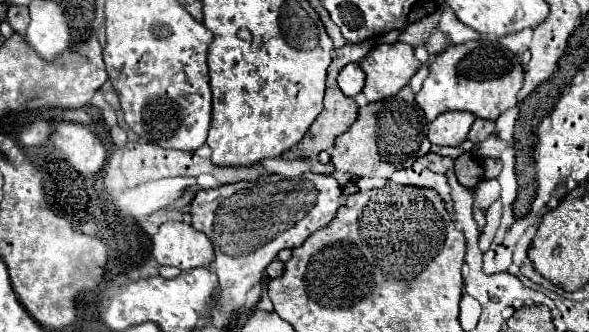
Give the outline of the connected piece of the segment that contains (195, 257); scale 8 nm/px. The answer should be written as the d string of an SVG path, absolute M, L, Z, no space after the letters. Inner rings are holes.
M166 222L152 238L152 256L158 264L190 270L210 264L214 248L208 236L204 232L194 230L190 224Z

